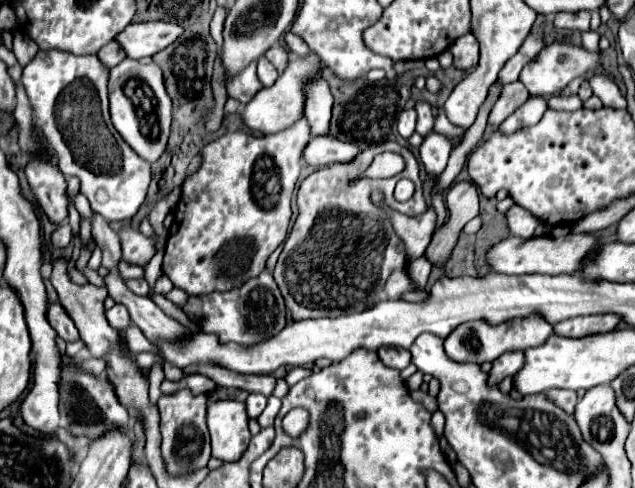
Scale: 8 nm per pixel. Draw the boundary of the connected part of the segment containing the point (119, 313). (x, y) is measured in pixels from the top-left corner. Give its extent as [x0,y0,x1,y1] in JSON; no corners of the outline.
[105,304,131,330]

